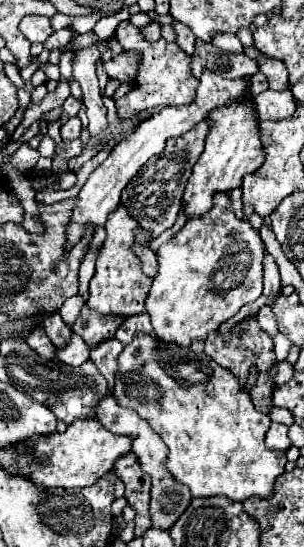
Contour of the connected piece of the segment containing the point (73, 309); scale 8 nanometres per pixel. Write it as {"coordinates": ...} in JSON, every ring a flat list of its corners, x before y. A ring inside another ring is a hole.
{"coordinates":[[75,295,75,297,71,297,71,299,67,299,65,303,63,303,63,307,59,309,59,313,61,313,61,317,63,317,63,321,65,323,69,323,69,327,73,327,73,323,75,323,75,319,79,317,79,311,83,309,83,299,79,297,79,295]]}

